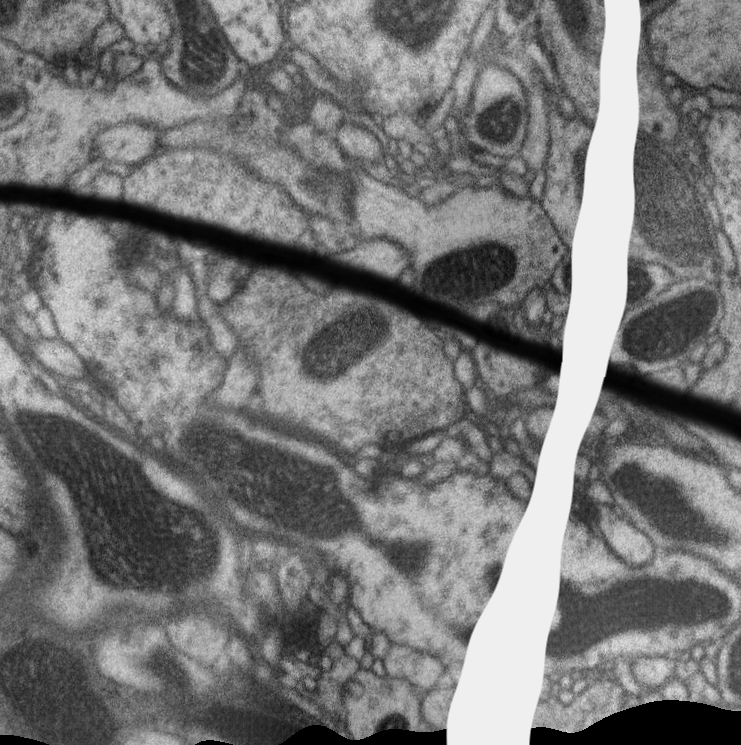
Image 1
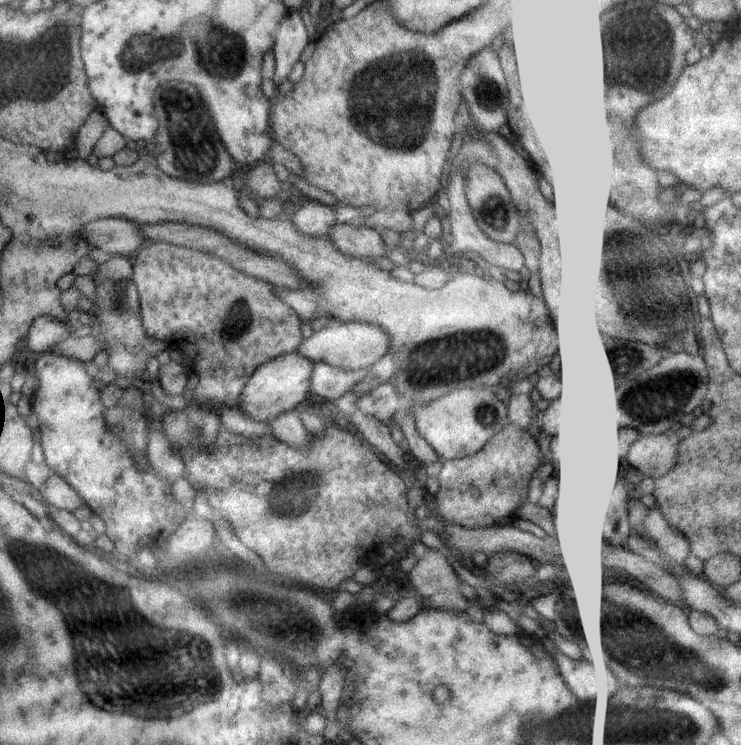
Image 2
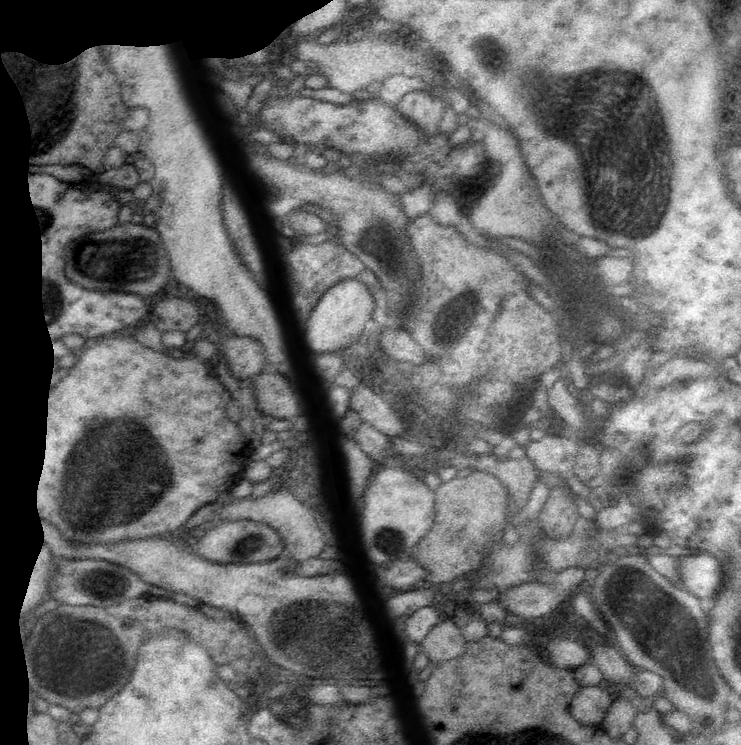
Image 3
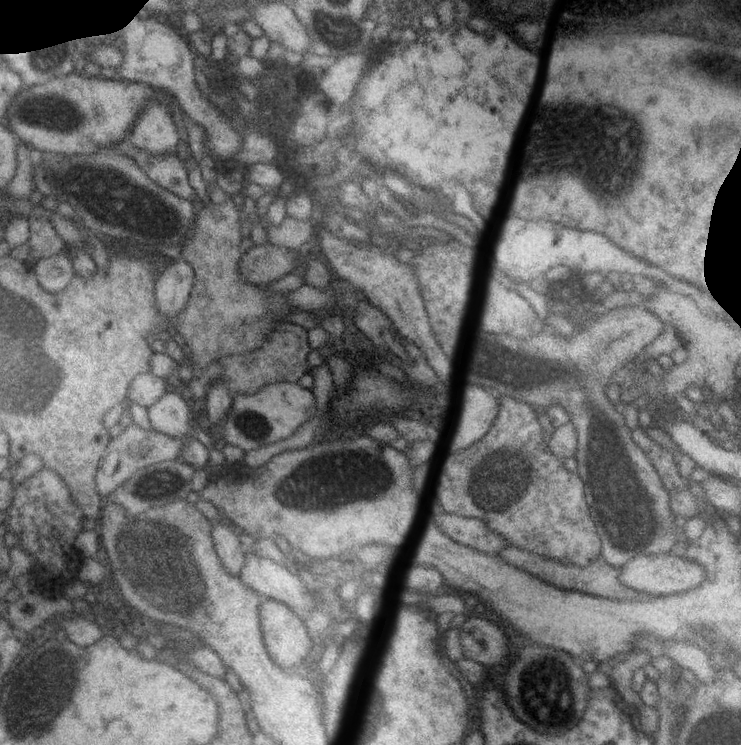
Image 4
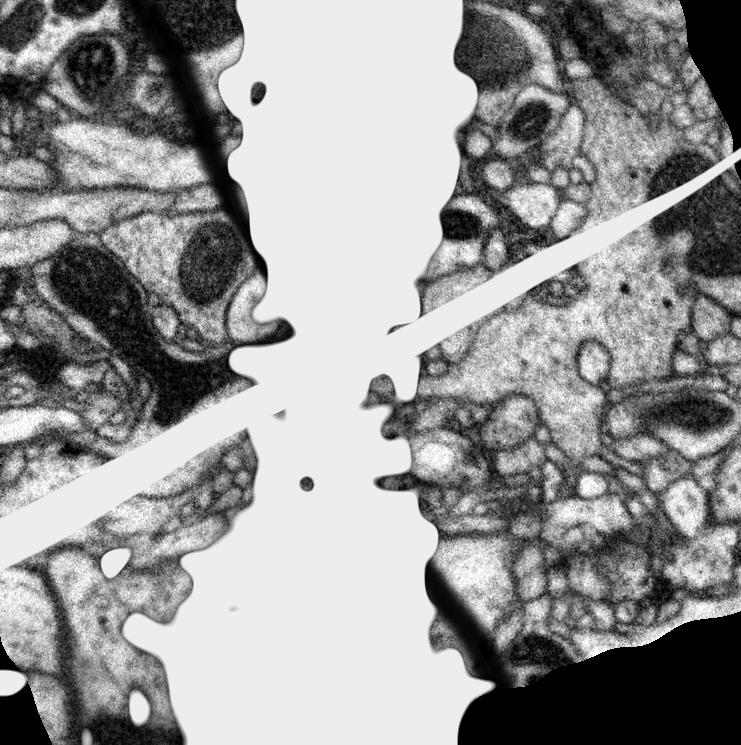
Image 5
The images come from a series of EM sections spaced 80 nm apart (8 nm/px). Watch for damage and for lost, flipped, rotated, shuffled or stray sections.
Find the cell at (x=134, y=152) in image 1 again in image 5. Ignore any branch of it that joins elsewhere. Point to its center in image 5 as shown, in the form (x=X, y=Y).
(x=9, y=248)

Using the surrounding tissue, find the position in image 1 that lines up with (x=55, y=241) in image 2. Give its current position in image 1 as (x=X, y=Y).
(x=47, y=155)

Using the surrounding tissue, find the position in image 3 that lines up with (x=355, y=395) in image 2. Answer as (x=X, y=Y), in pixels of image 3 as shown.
(x=345, y=405)

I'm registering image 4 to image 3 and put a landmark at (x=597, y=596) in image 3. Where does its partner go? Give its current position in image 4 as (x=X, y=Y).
(x=161, y=250)

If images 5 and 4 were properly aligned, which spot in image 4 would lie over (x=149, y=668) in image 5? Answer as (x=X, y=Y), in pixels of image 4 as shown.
(x=713, y=165)

